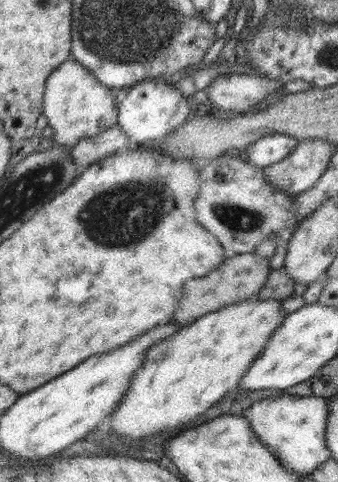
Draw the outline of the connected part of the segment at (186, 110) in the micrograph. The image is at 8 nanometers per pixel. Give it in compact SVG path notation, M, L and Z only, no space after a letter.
M145 79L119 95L117 126L131 138L132 143L147 144L163 139L177 130L194 112L194 104L181 95L174 84Z

